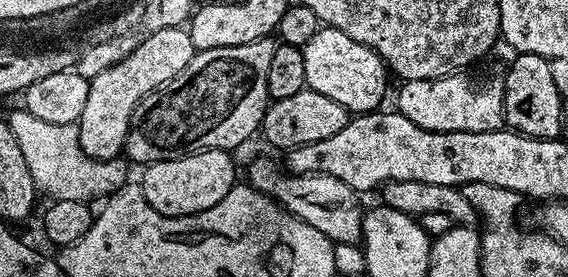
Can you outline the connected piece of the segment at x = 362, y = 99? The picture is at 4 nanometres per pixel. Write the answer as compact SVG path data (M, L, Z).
M321 26L316 29L314 38L306 42L302 49L306 62L306 85L326 98L334 98L349 114L363 114L377 111L388 92L390 73L384 59L374 50L354 42L342 30Z

